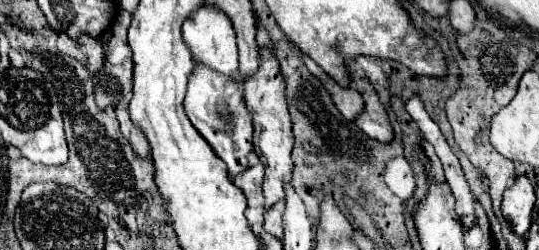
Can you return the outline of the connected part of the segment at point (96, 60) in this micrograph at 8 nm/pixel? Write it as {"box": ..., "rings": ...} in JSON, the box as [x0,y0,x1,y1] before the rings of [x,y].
{"box":[76,36,104,74],"rings":[[[82,36],[82,40],[76,40],[78,48],[88,56],[90,60],[90,74],[92,72],[98,72],[96,68],[100,68],[104,64],[104,48],[102,48],[102,42],[90,38],[90,36]]]}

